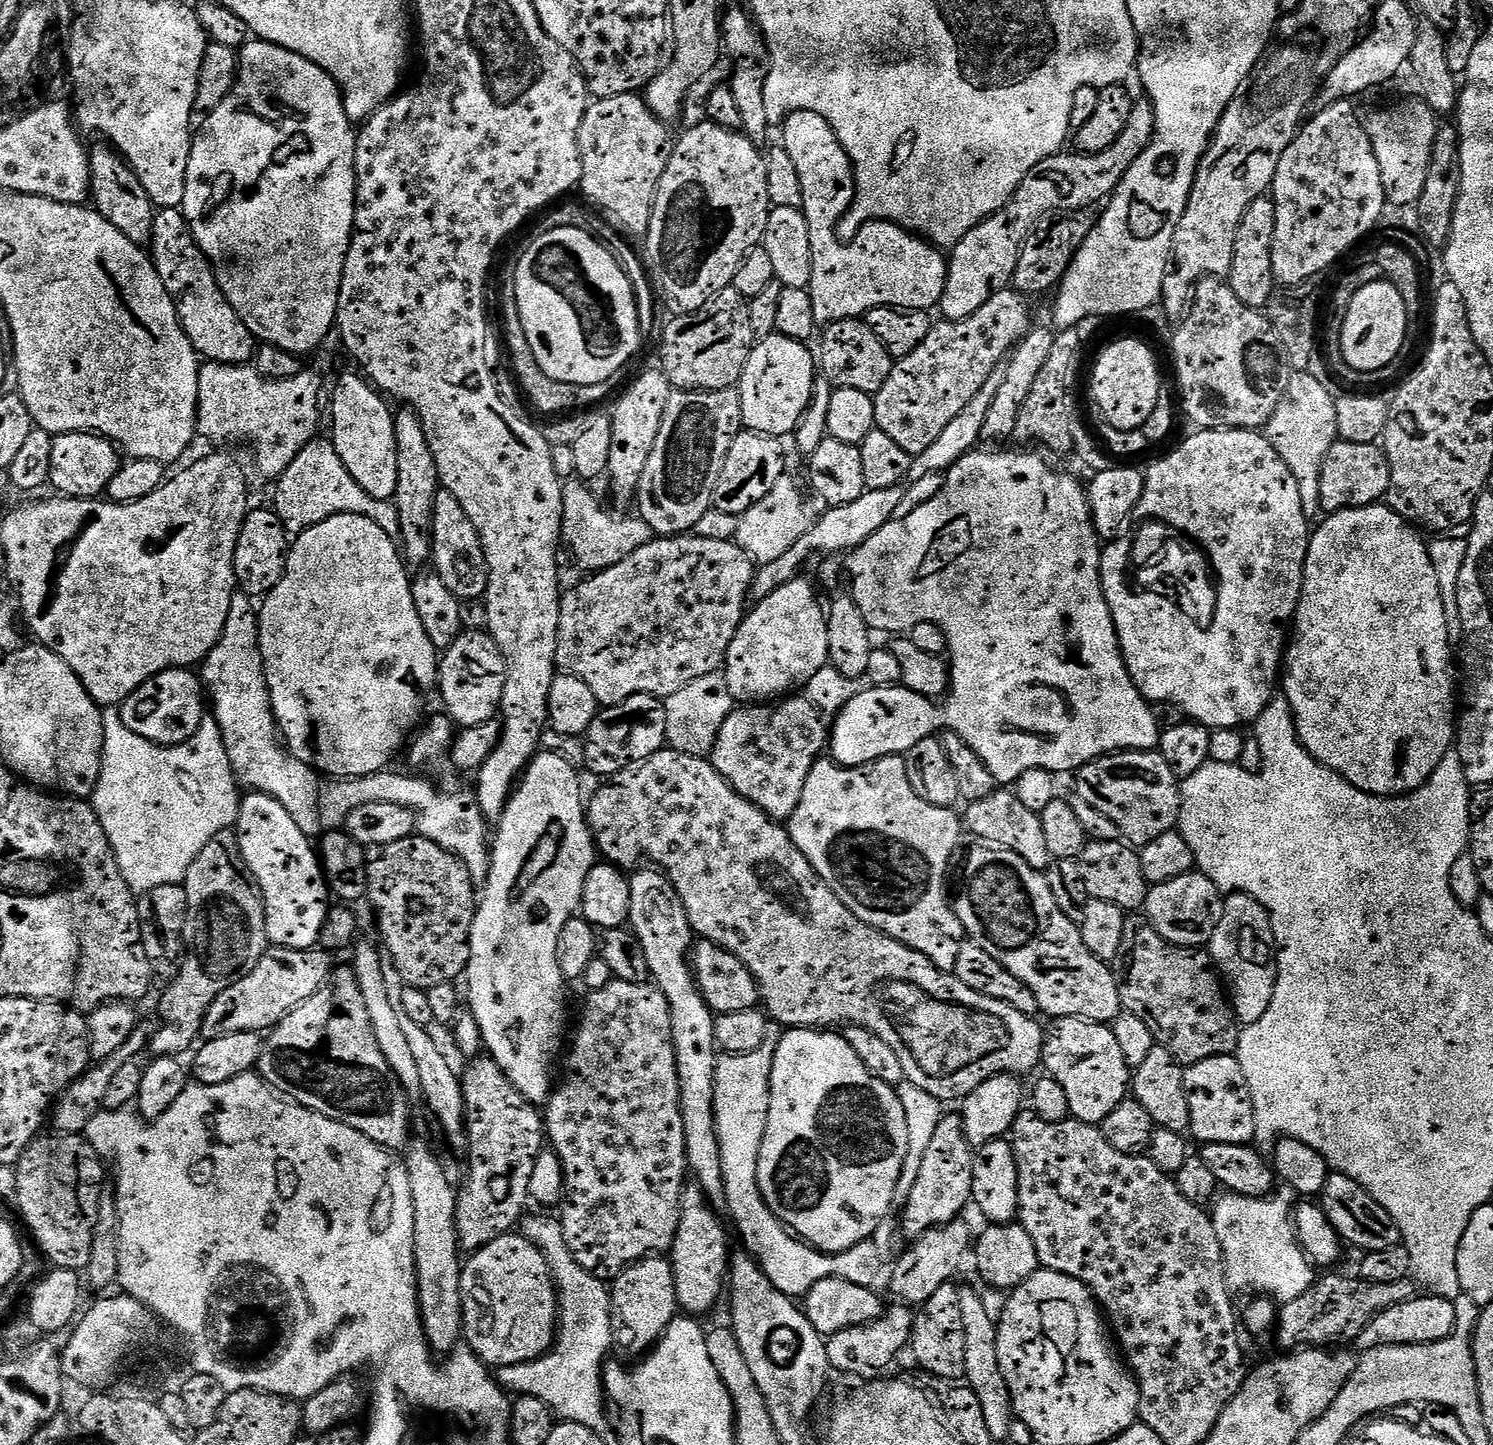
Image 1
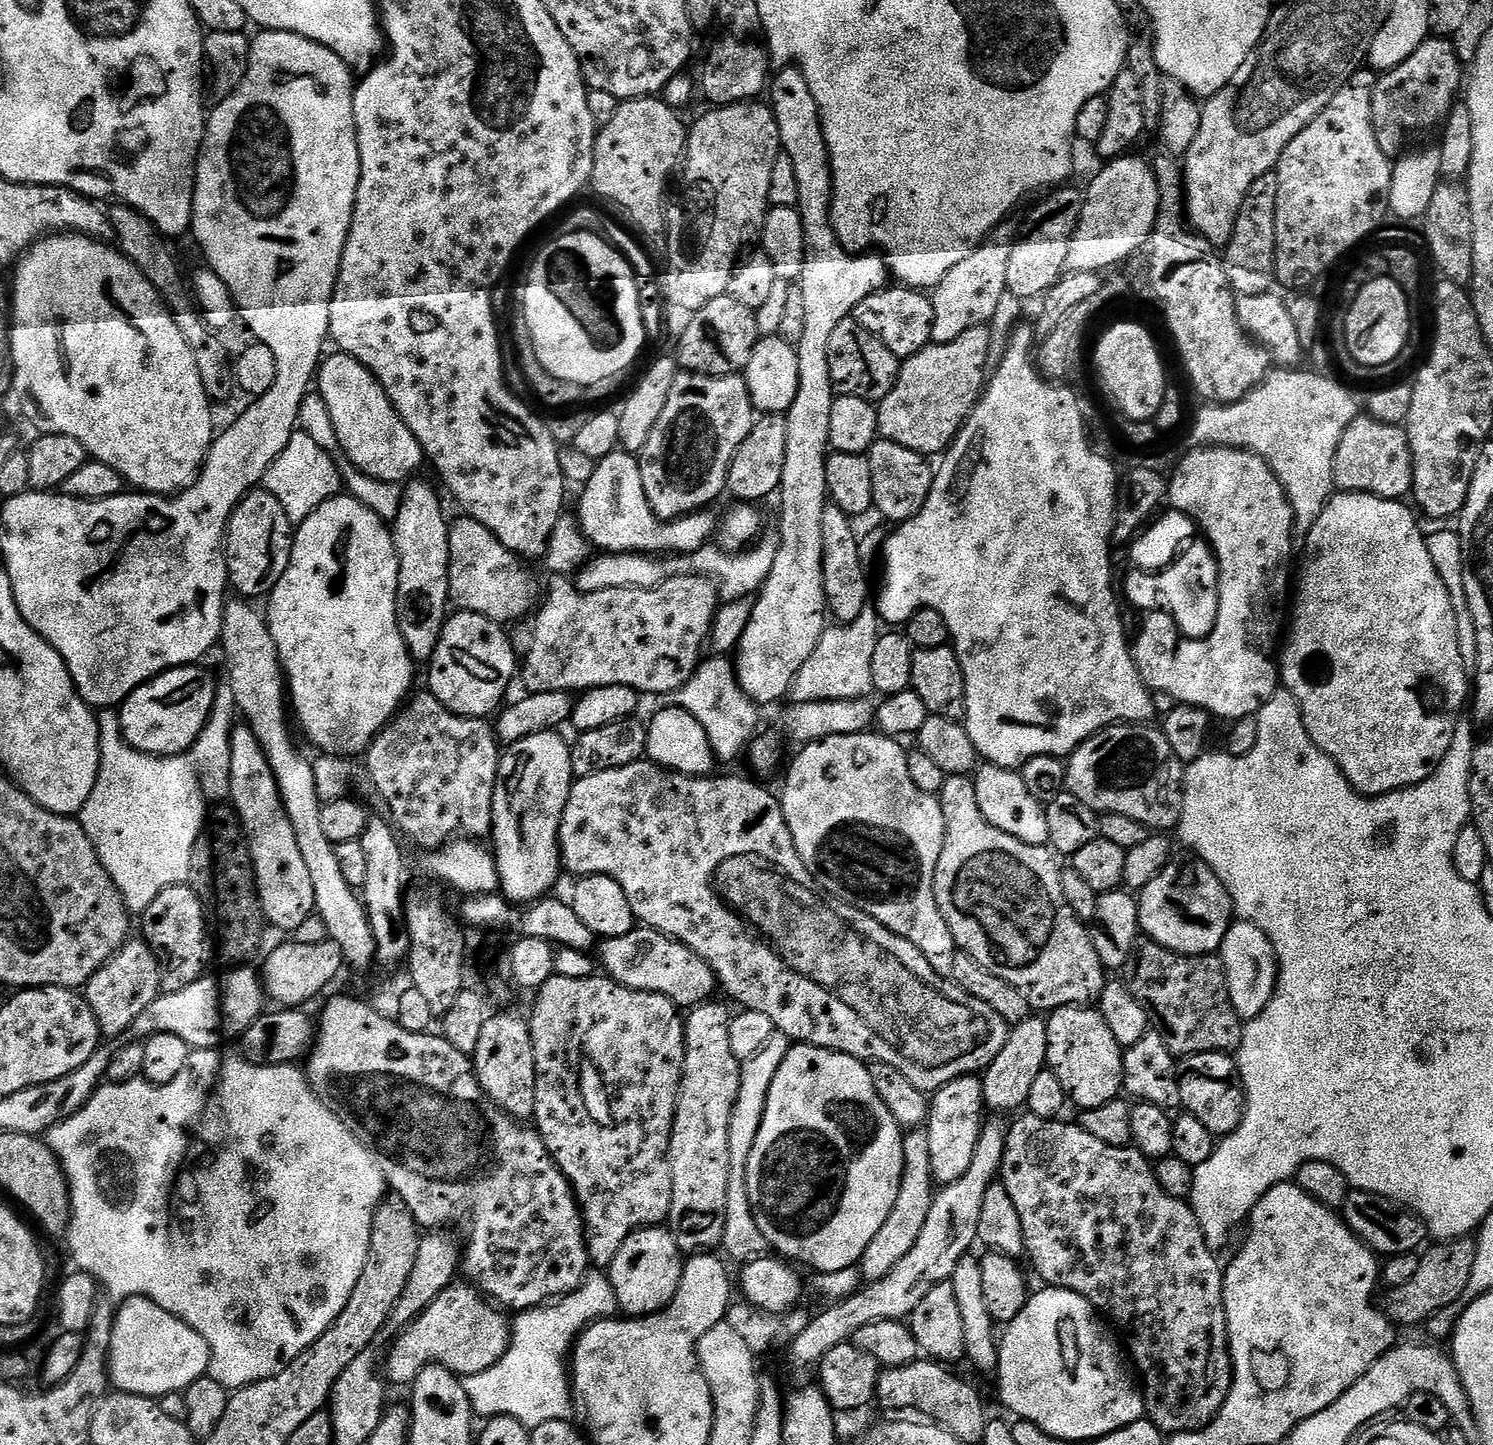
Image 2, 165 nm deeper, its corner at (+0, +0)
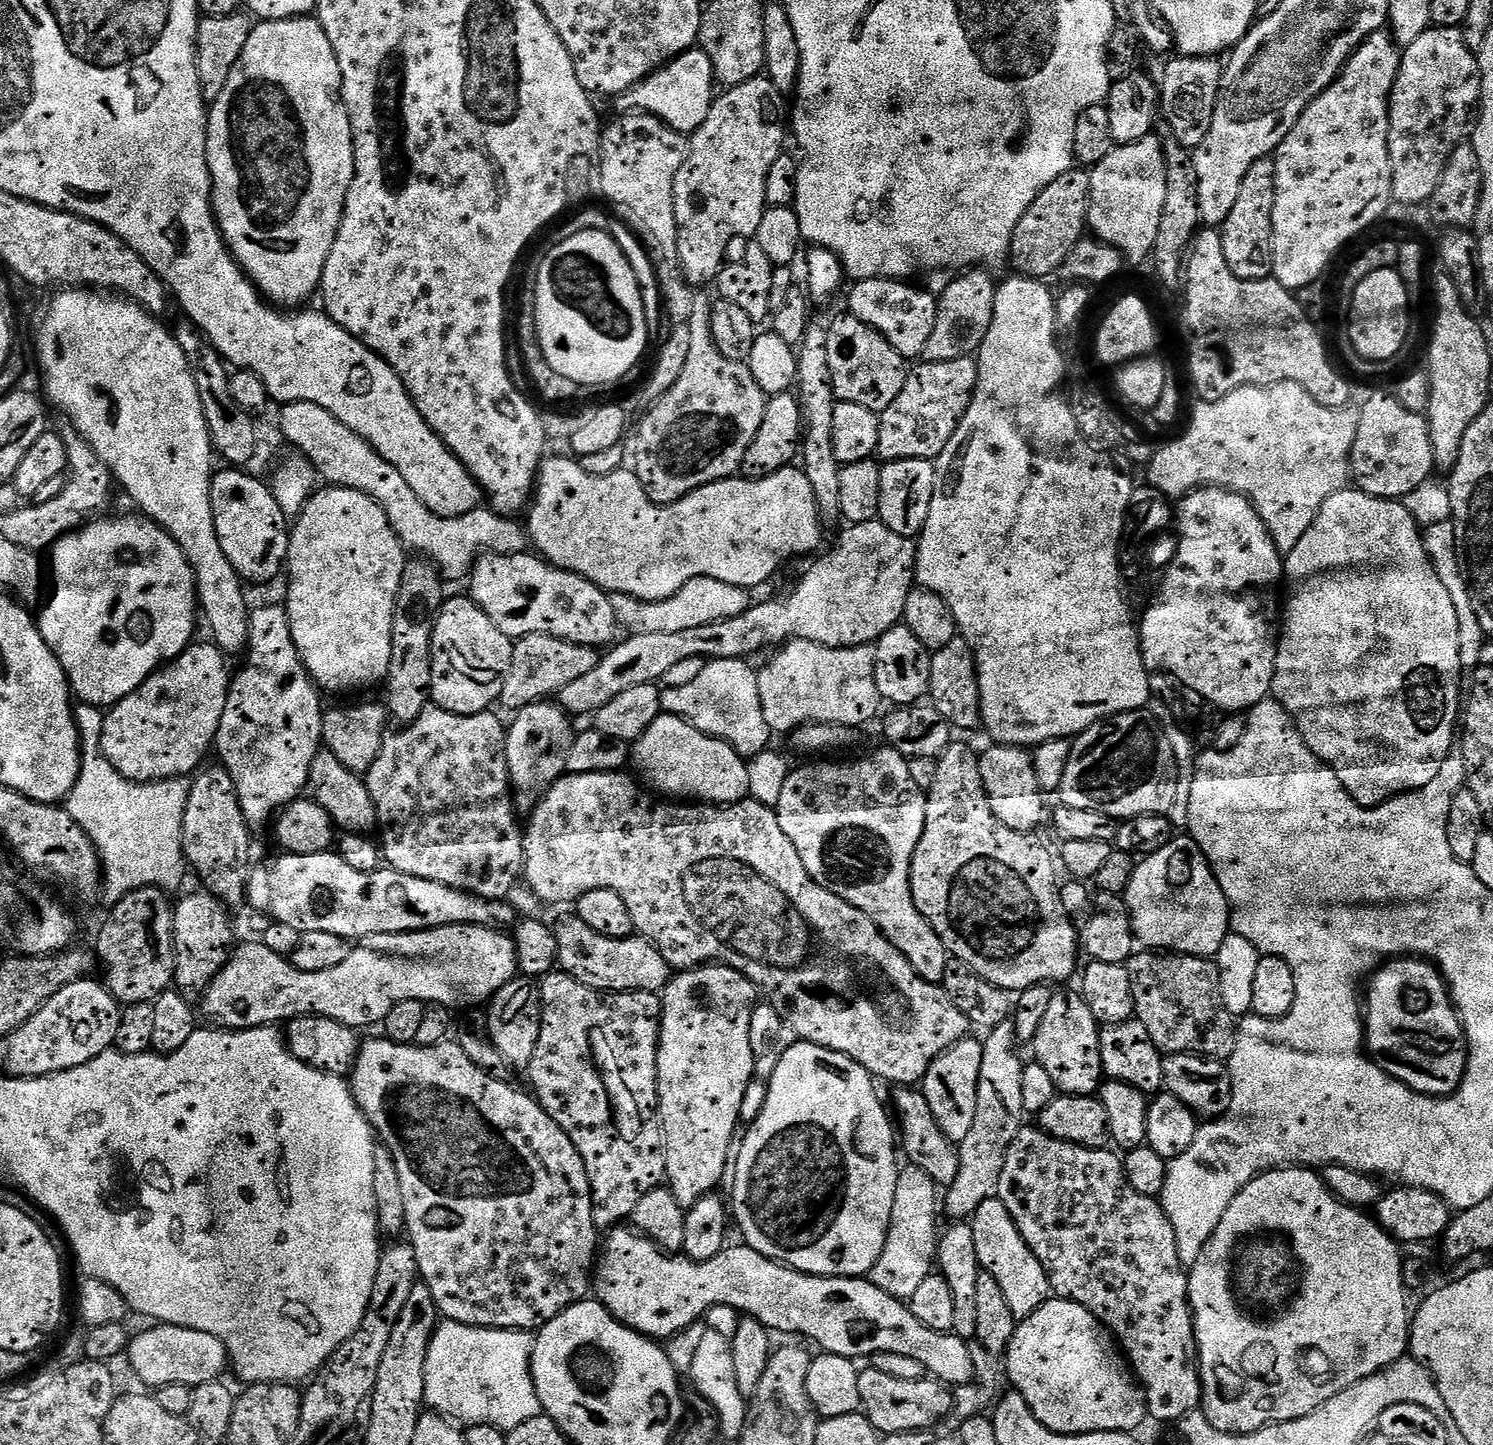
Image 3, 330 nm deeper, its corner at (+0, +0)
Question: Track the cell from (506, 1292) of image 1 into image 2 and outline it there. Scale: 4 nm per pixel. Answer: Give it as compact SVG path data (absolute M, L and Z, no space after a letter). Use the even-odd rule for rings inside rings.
M456 1282L451 1288L442 1290L442 1294L438 1294L438 1298L430 1302L424 1313L391 1341L392 1348L390 1344L386 1352L386 1376L391 1383L393 1380L396 1384L411 1386L416 1381L416 1375L428 1364L440 1364L441 1367L456 1373L461 1378L473 1376L482 1370L490 1370L490 1366L494 1366L504 1357L509 1339L509 1317L503 1311L490 1306L489 1301L475 1288L464 1282Z

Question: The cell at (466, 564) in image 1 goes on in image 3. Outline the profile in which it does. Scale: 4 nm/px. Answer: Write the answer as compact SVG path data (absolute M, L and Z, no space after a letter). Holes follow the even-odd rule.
M481 555L471 570L471 580L472 592L470 591L470 599L492 619L494 626L498 626L498 630L502 630L502 634L513 638L529 636L530 634L546 634L547 636L557 636L566 642L581 644L584 648L597 650L611 645L617 639L618 625L611 595L594 582L590 582L578 574L555 568L554 565L549 564L547 560L539 555Z

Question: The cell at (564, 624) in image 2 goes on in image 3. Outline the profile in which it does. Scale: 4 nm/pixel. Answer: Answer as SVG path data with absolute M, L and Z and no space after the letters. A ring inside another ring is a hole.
M530 634L519 637L512 649L512 665L506 674L499 703L511 710L519 710L547 701L559 694L562 686L570 686L570 682L582 678L582 674L594 670L600 658L601 653L597 649L584 648L581 644L566 642L557 636Z

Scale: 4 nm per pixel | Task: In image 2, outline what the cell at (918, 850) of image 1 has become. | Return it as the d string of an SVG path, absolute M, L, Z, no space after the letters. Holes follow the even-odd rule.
M875 731L859 732L858 734L838 734L825 740L819 740L817 744L806 744L799 749L796 761L789 763L788 777L784 780L784 796L782 792L782 803L784 806L784 817L788 823L790 834L794 838L796 852L802 858L806 870L819 891L827 894L831 899L839 900L841 904L848 904L851 908L857 908L874 918L882 926L886 926L895 936L906 938L921 952L930 962L930 966L937 974L945 978L951 977L954 970L954 958L958 951L954 942L954 934L950 934L950 926L946 926L946 918L936 905L934 894L934 874L938 866L938 858L942 854L944 835L946 834L946 822L942 818L942 806L936 796L926 794L914 786L910 779L910 766L908 765L908 752L903 748L903 743L897 742L893 737L877 734Z

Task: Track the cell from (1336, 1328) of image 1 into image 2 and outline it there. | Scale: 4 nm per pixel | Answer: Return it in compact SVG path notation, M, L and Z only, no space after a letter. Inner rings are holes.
M1463 1236L1457 1240L1436 1242L1433 1248L1419 1257L1418 1272L1410 1282L1391 1289L1382 1303L1382 1311L1393 1325L1420 1324L1429 1321L1436 1312L1450 1306L1456 1300L1465 1299L1470 1282L1470 1270L1474 1268L1476 1241L1472 1236Z

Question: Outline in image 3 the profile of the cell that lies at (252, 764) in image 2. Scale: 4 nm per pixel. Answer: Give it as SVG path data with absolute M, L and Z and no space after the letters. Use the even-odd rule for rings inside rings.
M264 604L261 608L253 607L250 612L252 621L252 634L250 637L250 653L252 657L248 660L248 665L241 670L240 673L231 677L228 686L228 701L226 702L226 710L222 710L222 722L216 731L214 741L214 752L220 755L219 763L230 774L230 778L234 778L234 786L238 790L238 802L242 806L242 814L246 818L249 829L269 827L270 822L275 821L278 813L285 808L293 800L301 795L300 792L309 787L309 776L311 774L311 764L314 758L322 749L322 741L324 738L324 713L325 705L320 705L321 689L318 687L312 675L306 670L306 666L302 662L302 658L298 654L298 650L294 646L294 638L290 634L290 622L288 621L288 609L276 604Z

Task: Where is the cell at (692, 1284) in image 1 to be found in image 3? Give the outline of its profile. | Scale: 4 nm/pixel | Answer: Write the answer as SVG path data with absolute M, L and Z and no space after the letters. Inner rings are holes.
M715 962L677 971L662 993L656 1085L660 1095L660 1126L664 1133L666 1187L685 1210L693 1208L703 1196L715 1193L724 1180L724 1171L727 1168L729 1171L737 1139L736 1128L740 1124L742 1094L746 1094L746 1086L757 1075L758 1057L750 1050L750 1014L757 1003L758 989L750 978Z

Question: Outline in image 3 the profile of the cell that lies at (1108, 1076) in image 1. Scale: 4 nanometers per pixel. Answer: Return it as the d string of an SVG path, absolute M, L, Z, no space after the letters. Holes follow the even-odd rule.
M1053 991L1050 1006L1046 1006L1046 1018L1042 1018L1042 1026L1038 1026L1038 1034L1030 1041L1030 1048L1036 1051L1035 1063L1049 1072L1057 1093L1065 1096L1096 1096L1099 1093L1105 1079L1100 1030L1101 1025L1079 991Z

